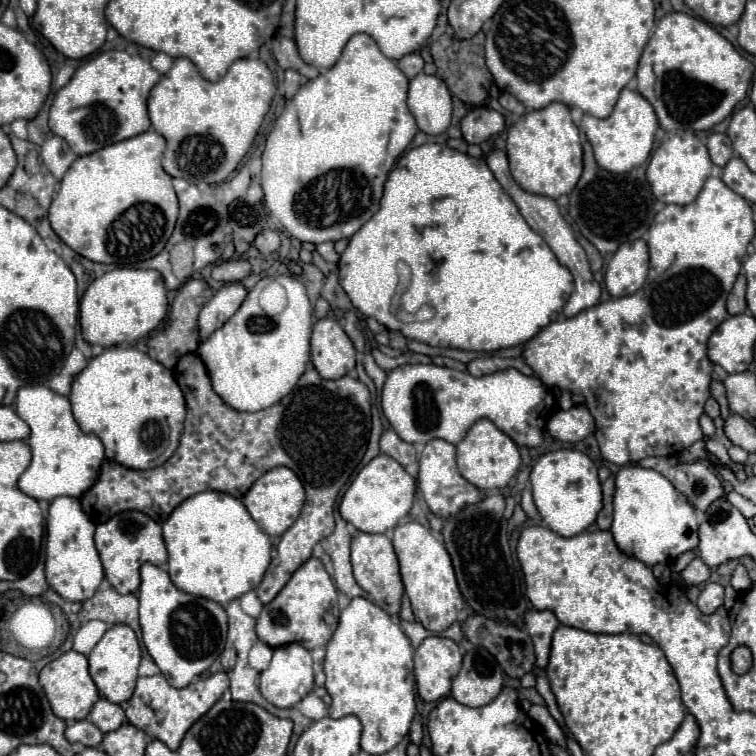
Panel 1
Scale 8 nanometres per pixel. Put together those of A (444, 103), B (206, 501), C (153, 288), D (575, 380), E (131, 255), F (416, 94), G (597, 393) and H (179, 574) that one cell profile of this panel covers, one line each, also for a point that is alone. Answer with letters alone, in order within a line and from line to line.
A F
B H
C
D G
E

